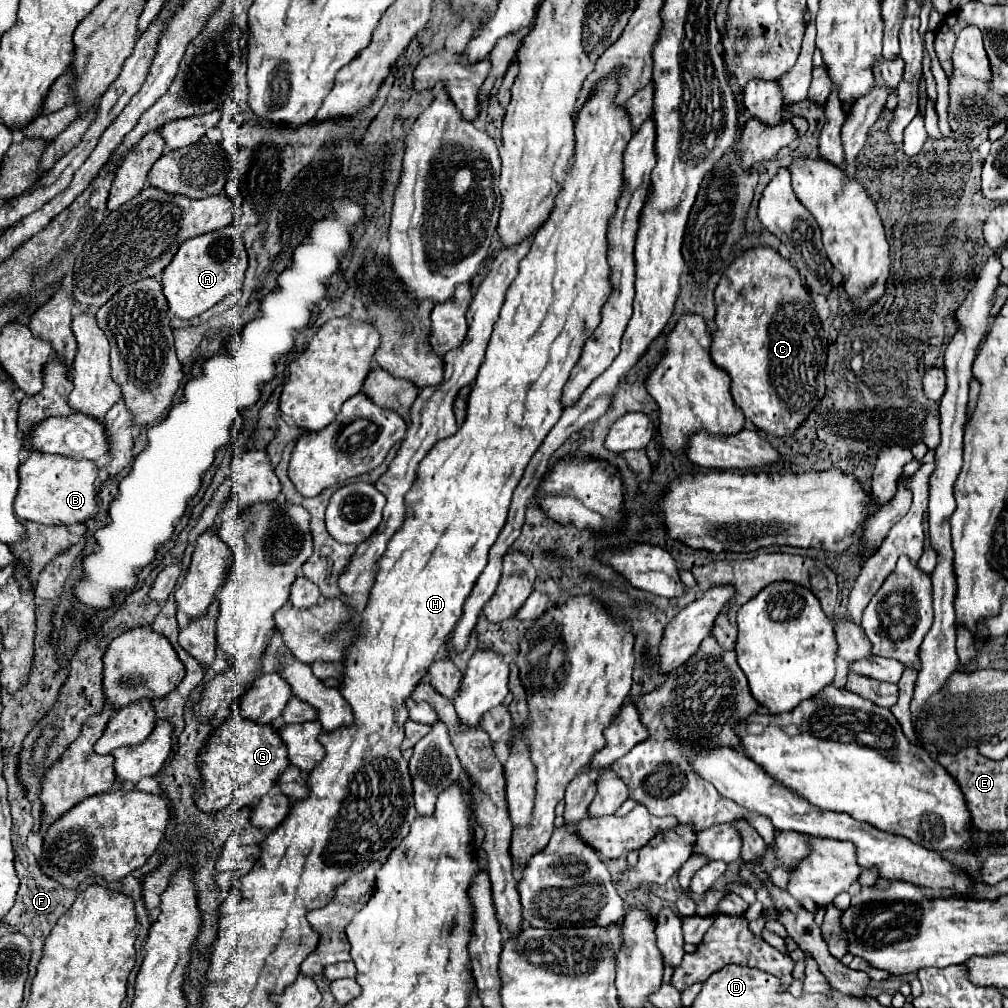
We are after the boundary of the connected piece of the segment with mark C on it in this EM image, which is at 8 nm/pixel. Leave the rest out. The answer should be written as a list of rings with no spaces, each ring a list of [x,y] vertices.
[[[770,246],[748,248],[724,270],[714,298],[716,332],[710,356],[732,378],[736,406],[772,436],[794,434],[826,392],[826,340],[798,270]]]

